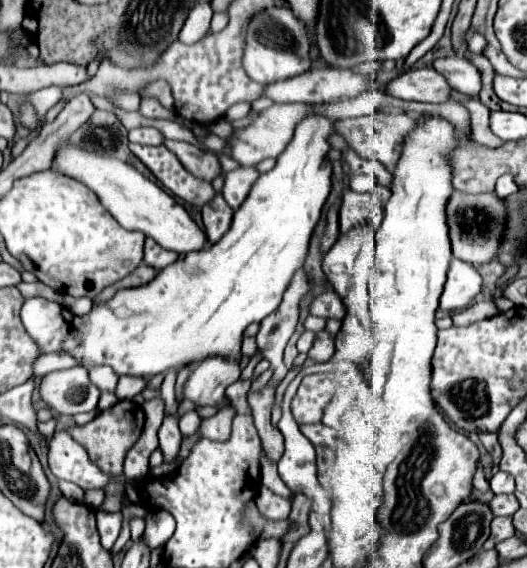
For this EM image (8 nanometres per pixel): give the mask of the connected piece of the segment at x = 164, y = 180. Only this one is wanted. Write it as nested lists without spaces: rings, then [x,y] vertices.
[[[131,144],[129,148],[155,174],[155,178],[167,190],[171,190],[177,198],[181,198],[193,206],[205,206],[205,202],[211,202],[215,198],[213,186],[209,182],[189,174],[165,146]]]

